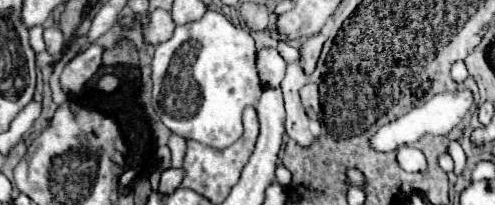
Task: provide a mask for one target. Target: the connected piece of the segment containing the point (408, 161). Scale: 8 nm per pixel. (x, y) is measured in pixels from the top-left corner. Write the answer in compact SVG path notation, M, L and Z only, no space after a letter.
M399 147L397 161L401 167L425 167L425 155L413 147Z

